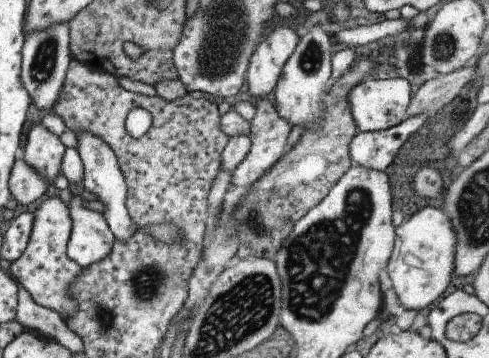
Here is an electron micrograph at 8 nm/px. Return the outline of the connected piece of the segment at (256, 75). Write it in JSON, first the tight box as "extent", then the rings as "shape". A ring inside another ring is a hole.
{"extent":[246,26,299,99],"shape":[[[282,26],[278,27],[268,37],[262,38],[261,43],[250,59],[246,76],[250,95],[254,99],[270,97],[270,94],[275,91],[282,69],[294,52],[298,41],[299,36],[294,30]]]}

